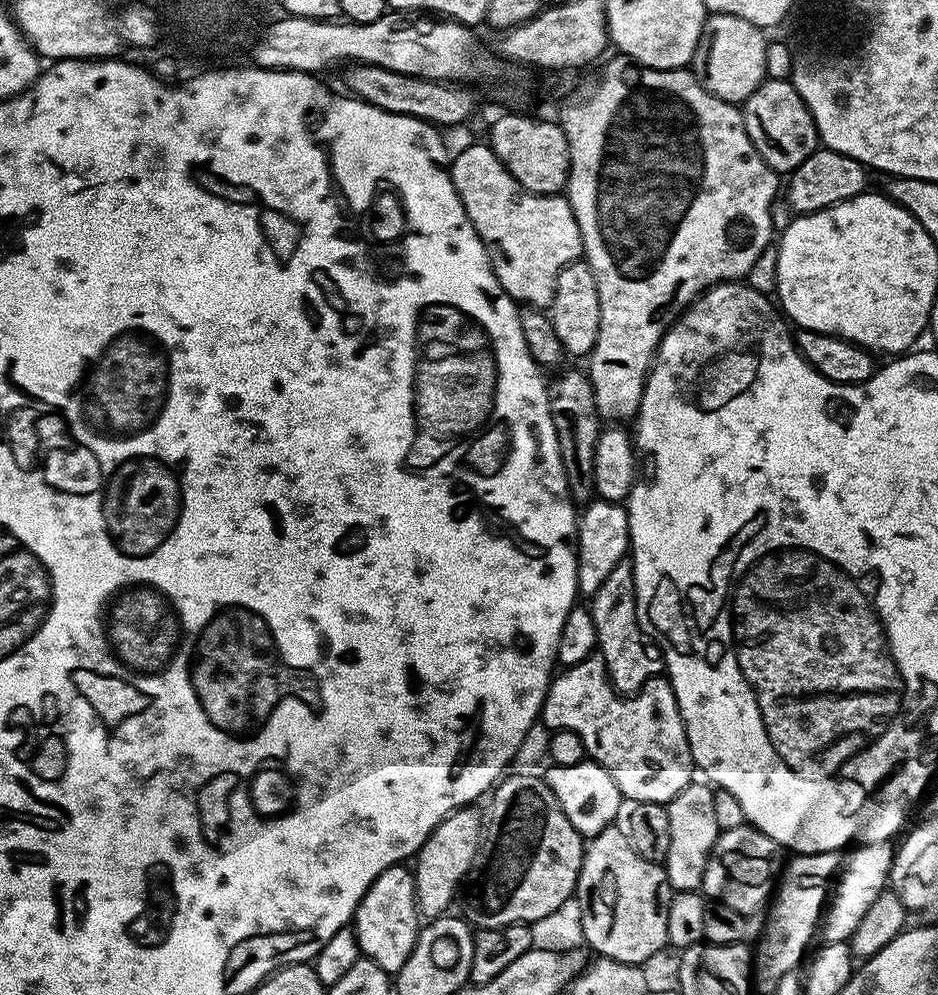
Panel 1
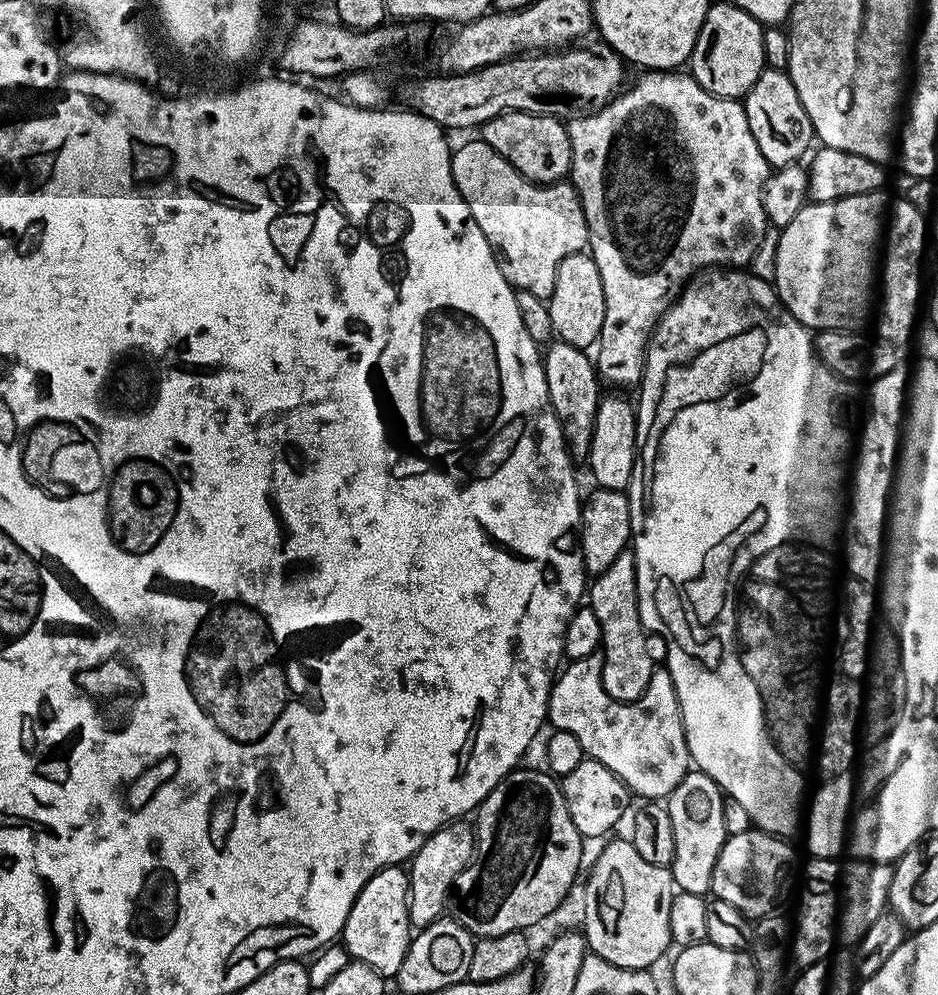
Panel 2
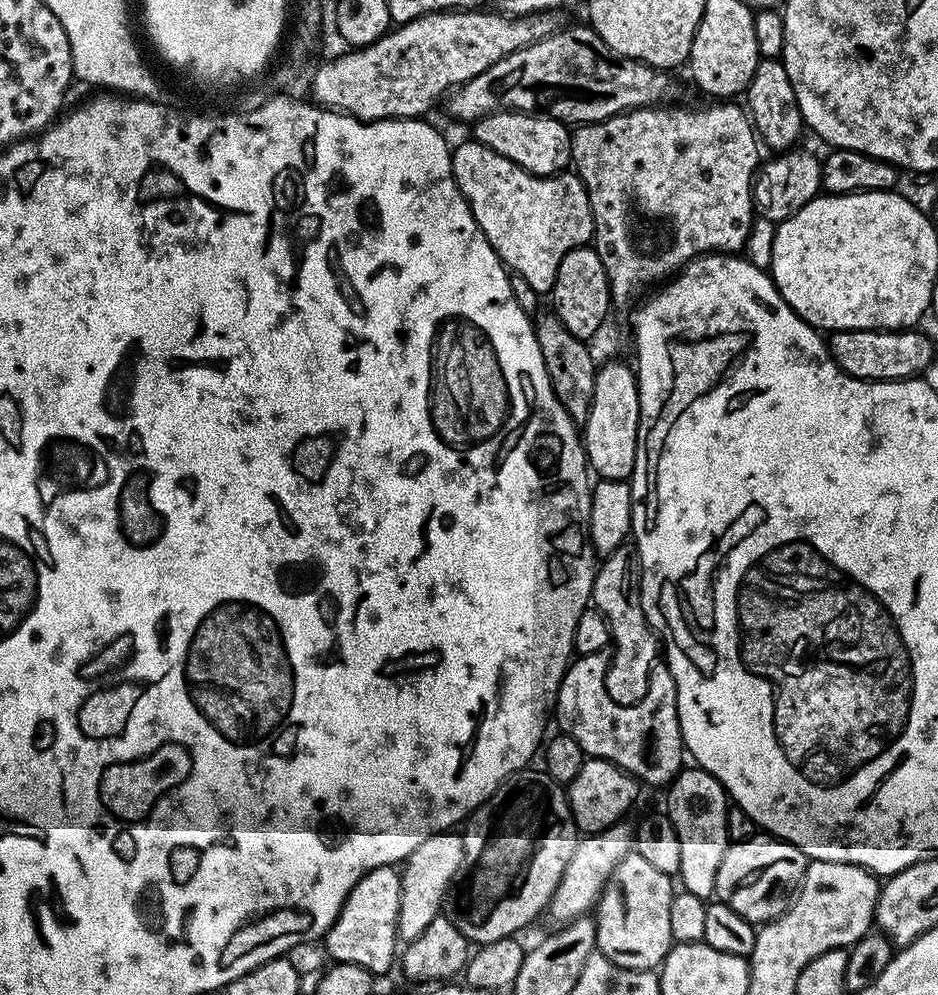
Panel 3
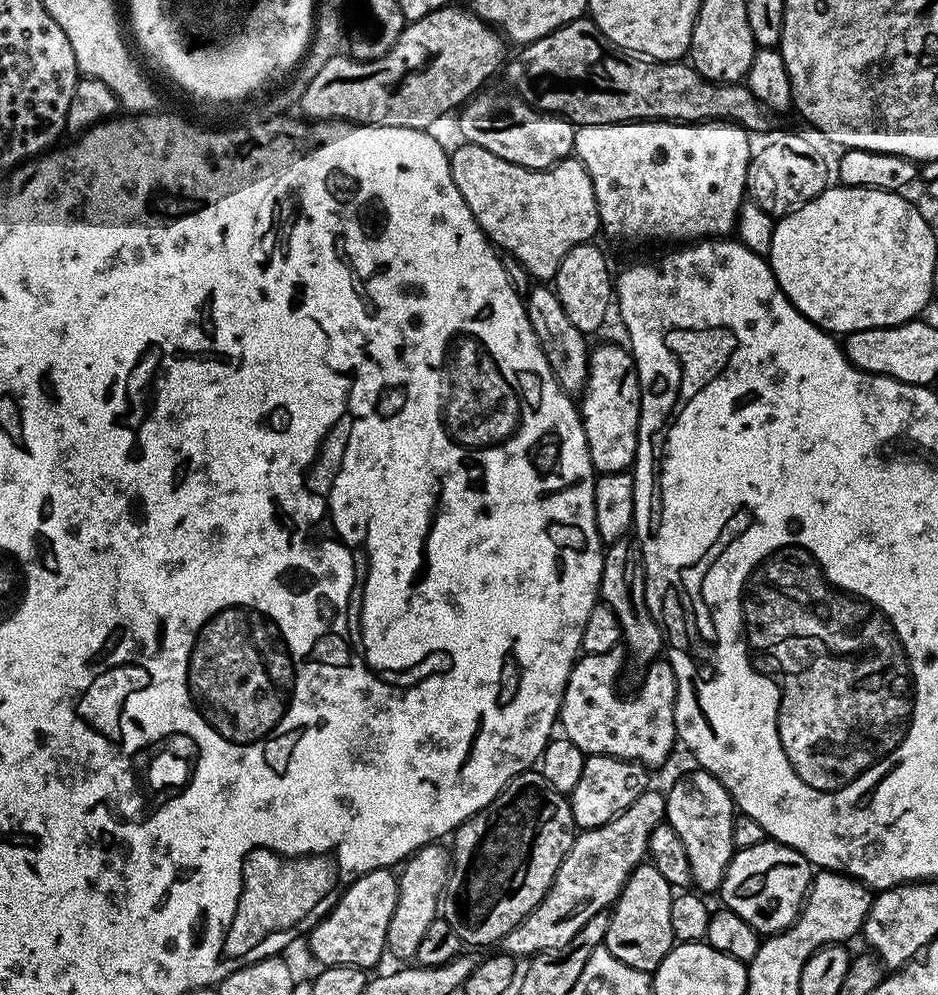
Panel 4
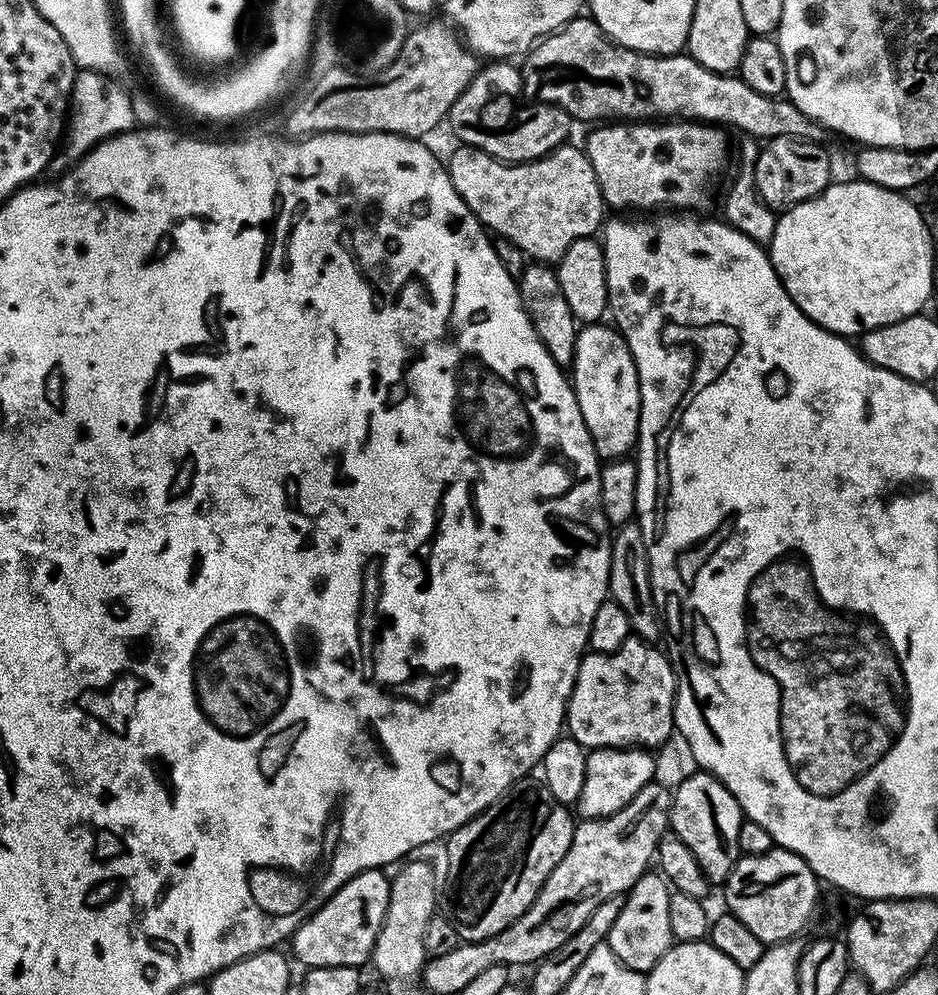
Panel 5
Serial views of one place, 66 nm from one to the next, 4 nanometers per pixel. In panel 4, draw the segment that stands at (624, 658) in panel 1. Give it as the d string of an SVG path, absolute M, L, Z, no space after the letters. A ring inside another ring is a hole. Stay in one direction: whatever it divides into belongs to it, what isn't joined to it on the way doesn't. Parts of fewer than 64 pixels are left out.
M631 535L618 538L618 542L607 545L600 579L600 600L614 610L618 624L622 626L624 635L622 644L627 655L640 670L647 669L653 660L661 655L666 641L654 614L650 614L650 606L646 606L646 590L644 589L644 559L640 553L639 543Z

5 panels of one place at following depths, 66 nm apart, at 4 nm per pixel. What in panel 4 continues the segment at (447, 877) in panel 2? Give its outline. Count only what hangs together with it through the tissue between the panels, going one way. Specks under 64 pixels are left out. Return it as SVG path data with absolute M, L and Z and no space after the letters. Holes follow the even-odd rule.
M435 843L419 848L399 869L396 886L398 898L394 906L394 914L390 918L390 930L388 931L387 951L389 953L393 952L396 956L415 957L418 946L426 935L426 930L438 916L438 909L442 904L442 893L448 882L450 871L449 849L440 847L444 846Z

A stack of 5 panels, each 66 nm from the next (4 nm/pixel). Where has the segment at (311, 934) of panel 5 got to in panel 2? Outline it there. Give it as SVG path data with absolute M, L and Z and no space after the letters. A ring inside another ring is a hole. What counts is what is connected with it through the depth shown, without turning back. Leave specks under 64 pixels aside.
M400 866L384 868L373 874L358 894L344 923L343 947L347 948L352 960L361 960L381 976L392 978L407 956L409 941L408 872Z

